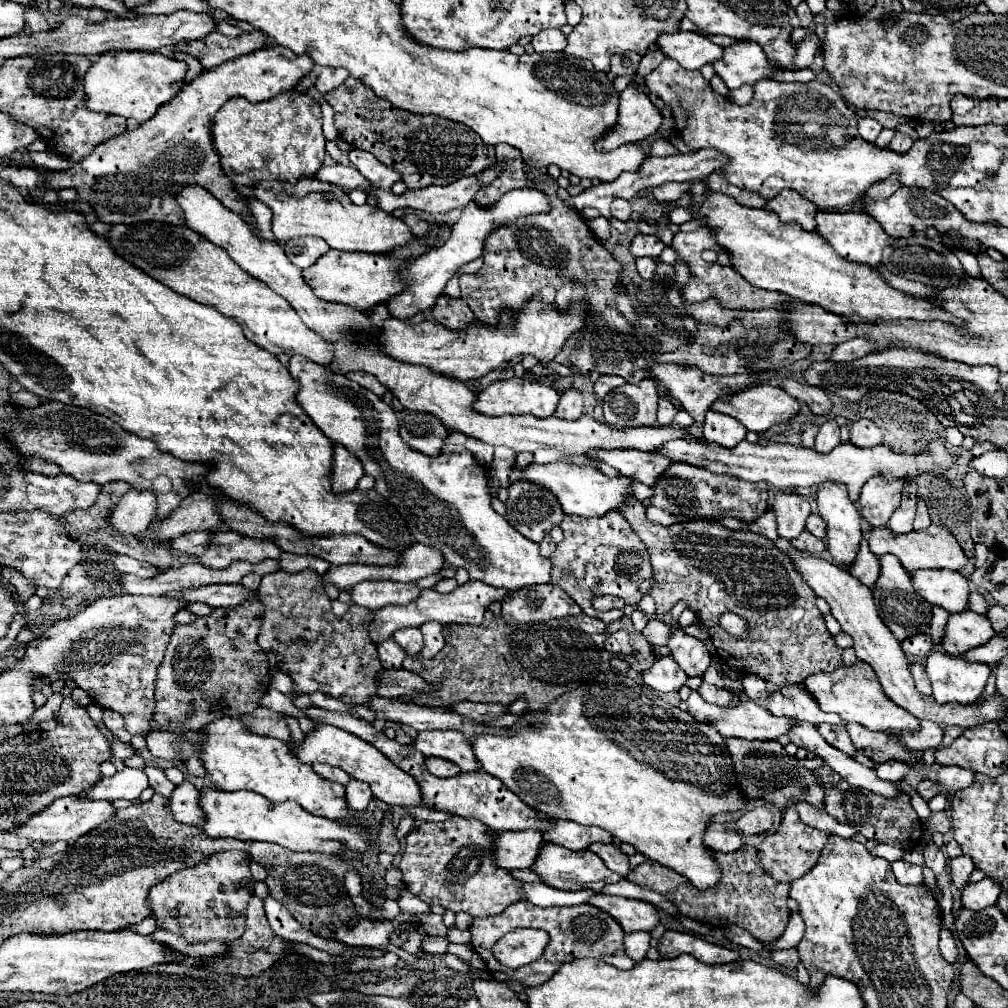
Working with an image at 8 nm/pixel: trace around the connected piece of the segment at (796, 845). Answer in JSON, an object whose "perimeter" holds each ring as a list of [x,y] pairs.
{"perimeter":[[[790,808],[782,822],[780,822],[780,828],[778,832],[774,834],[768,834],[762,844],[758,846],[758,858],[760,858],[760,864],[764,868],[764,872],[774,878],[776,882],[792,882],[800,876],[804,876],[814,864],[820,855],[820,852],[826,845],[828,837],[832,833],[828,831],[822,831],[815,828],[812,828],[798,816],[798,812],[794,808]]]}

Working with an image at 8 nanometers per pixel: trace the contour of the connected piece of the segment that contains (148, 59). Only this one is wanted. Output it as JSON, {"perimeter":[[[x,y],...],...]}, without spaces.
{"perimeter":[[[104,52],[92,62],[84,76],[84,106],[88,110],[118,114],[142,124],[150,120],[162,104],[176,96],[186,68],[186,62],[178,62],[160,52]]]}

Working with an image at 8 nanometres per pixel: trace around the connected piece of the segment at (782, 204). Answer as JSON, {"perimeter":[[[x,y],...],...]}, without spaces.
{"perimeter":[[[784,190],[780,196],[768,200],[764,208],[774,212],[784,224],[786,222],[798,224],[800,228],[806,228],[808,232],[816,230],[814,216],[818,212],[818,206],[810,204],[810,200],[806,200],[802,194],[798,194],[794,190]]]}

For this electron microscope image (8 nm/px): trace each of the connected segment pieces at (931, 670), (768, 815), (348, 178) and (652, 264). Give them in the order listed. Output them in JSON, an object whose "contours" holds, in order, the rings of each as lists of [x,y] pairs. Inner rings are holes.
{"contours":[[[[932,650],[926,658],[926,672],[932,682],[932,696],[940,704],[948,702],[958,702],[958,704],[972,704],[978,700],[978,696],[984,692],[990,666],[988,664],[978,664],[978,662],[968,662],[964,654],[946,654],[942,650]]],[[[758,806],[758,808],[752,808],[748,812],[744,812],[736,824],[738,832],[742,836],[754,836],[754,834],[762,834],[762,832],[768,832],[770,826],[772,826],[772,812],[766,808],[766,806]]],[[[332,164],[332,166],[322,166],[318,172],[316,172],[316,178],[322,180],[322,182],[332,182],[332,184],[338,184],[342,188],[348,188],[348,190],[356,190],[362,186],[362,190],[366,188],[374,188],[356,168],[350,168],[350,166],[342,166],[342,164]]],[[[638,258],[638,260],[636,260],[636,266],[638,266],[638,272],[640,272],[640,276],[642,276],[644,280],[652,280],[658,262],[656,262],[654,258]]]]}

